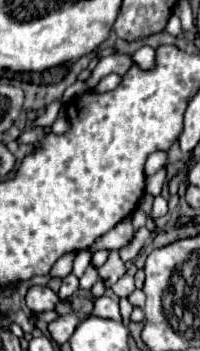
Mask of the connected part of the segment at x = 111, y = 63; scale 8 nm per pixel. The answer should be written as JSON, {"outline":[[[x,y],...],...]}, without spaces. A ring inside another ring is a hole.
{"outline":[[[124,54],[104,56],[104,58],[100,58],[100,62],[96,64],[96,68],[92,70],[90,78],[86,80],[86,86],[88,86],[90,90],[94,90],[96,84],[100,82],[100,78],[104,78],[106,74],[112,74],[112,72],[124,76],[130,66],[132,66],[132,58],[130,58],[130,56],[124,56]]]}

